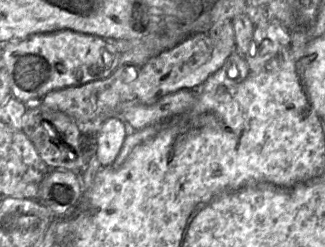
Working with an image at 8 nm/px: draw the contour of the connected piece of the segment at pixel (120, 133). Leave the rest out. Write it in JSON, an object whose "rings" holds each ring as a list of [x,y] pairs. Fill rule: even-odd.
{"rings":[[[107,117],[92,128],[96,131],[96,159],[103,167],[111,166],[127,136],[125,125],[118,117]]]}

